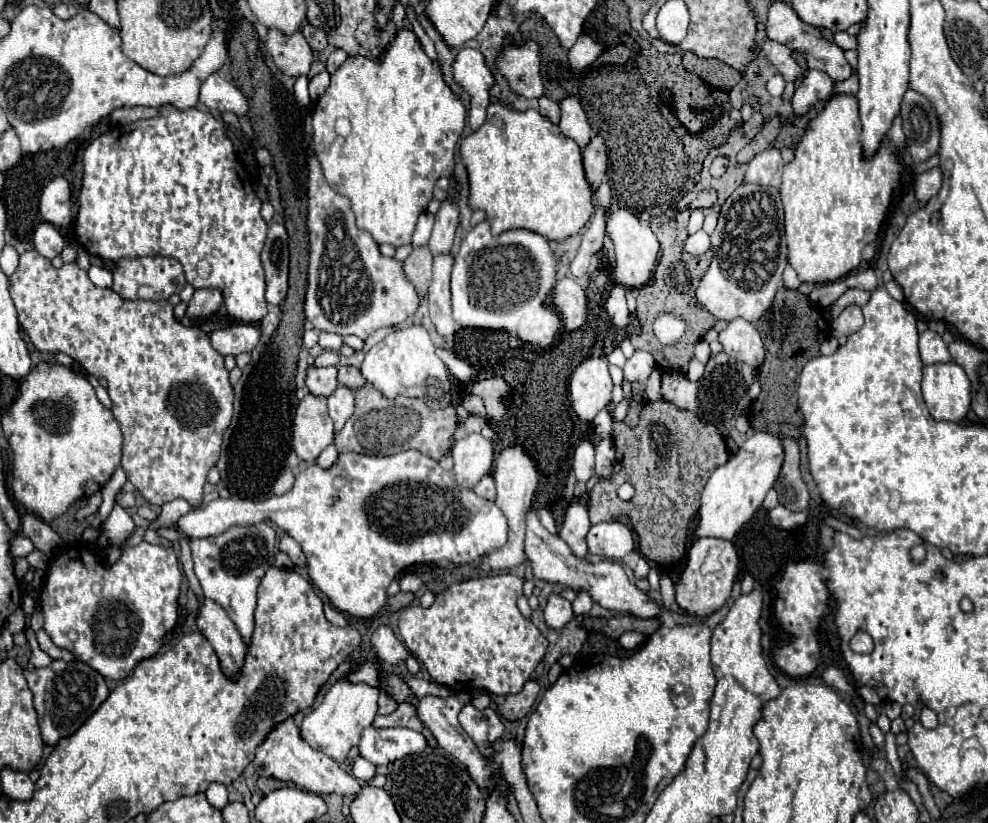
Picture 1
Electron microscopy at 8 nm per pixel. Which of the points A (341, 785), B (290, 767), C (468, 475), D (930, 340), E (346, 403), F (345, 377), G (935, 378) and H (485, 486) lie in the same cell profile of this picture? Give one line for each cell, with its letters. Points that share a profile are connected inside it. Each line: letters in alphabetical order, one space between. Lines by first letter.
A B
C
D
E
F
G
H

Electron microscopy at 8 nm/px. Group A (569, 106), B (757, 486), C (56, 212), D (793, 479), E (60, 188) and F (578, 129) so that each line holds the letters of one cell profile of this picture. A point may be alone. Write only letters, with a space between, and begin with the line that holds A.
A F
B
C E
D

